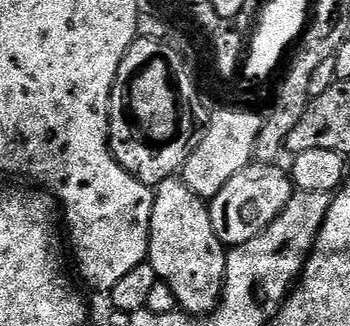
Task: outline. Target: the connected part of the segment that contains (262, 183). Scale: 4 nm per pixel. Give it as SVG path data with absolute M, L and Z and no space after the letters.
M253 162L243 168L218 194L210 201L214 234L225 246L235 246L242 242L250 242L262 230L266 230L282 214L282 210L290 202L294 185L292 177L276 164Z

